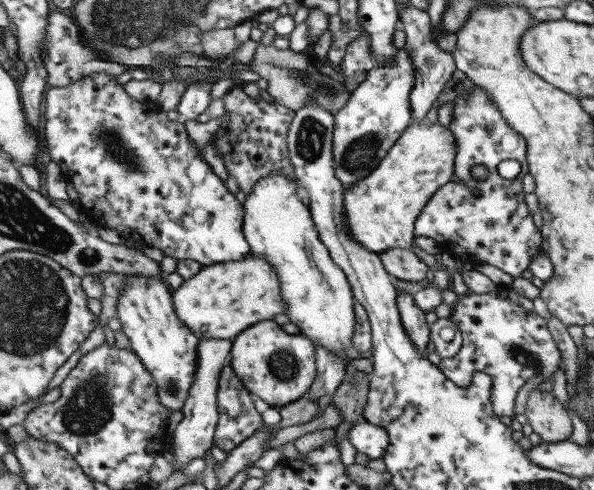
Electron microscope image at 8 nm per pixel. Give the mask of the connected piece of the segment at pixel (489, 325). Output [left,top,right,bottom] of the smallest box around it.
[439,289,565,417]

